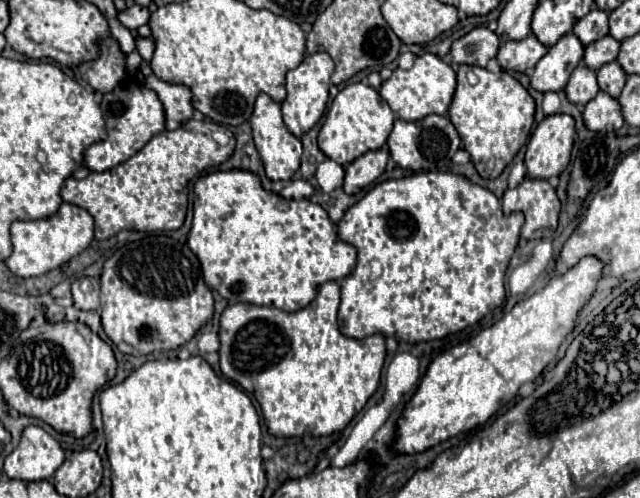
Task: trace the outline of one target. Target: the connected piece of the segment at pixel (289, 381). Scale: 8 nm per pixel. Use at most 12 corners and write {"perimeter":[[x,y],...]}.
{"perimeter":[[340,285],[300,311],[236,303],[220,369],[276,437],[342,431],[384,335],[342,335]]}

